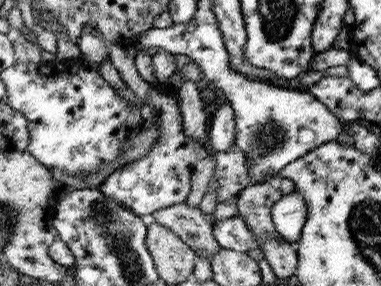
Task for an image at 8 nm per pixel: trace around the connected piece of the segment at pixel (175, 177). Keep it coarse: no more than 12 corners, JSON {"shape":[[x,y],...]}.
{"shape":[[177,87],[149,93],[159,138],[98,189],[140,217],[184,203],[202,143]]}

